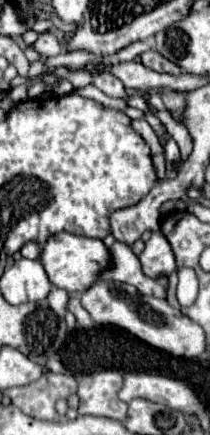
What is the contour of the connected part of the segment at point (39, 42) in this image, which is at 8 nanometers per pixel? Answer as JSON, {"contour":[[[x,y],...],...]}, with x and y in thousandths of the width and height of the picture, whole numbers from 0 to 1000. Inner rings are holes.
{"contour":[[[200,76],[200,80],[181,80],[181,90],[171,90],[143,108],[162,108],[190,126],[229,126],[229,131],[276,126],[276,122],[295,117],[276,90],[267,90],[248,76]]]}

